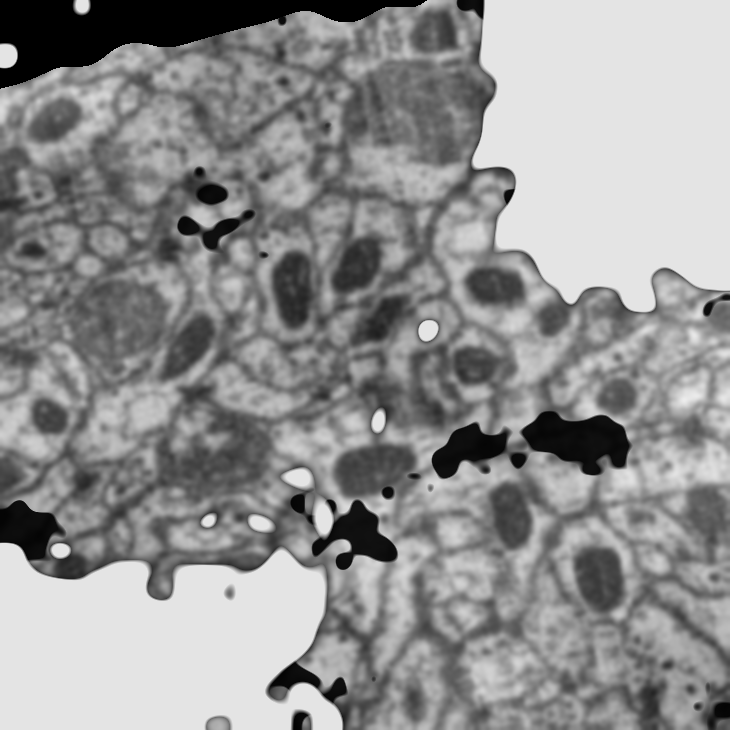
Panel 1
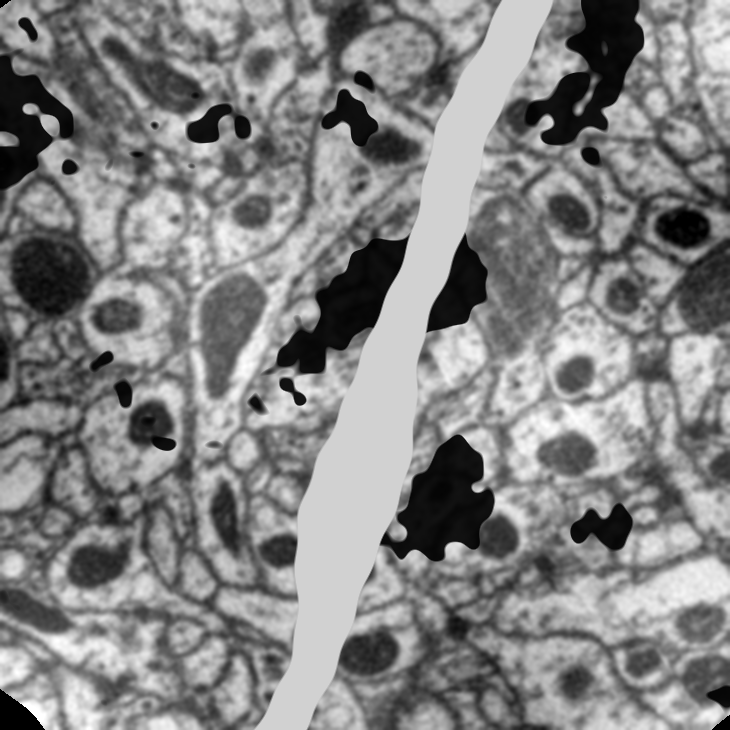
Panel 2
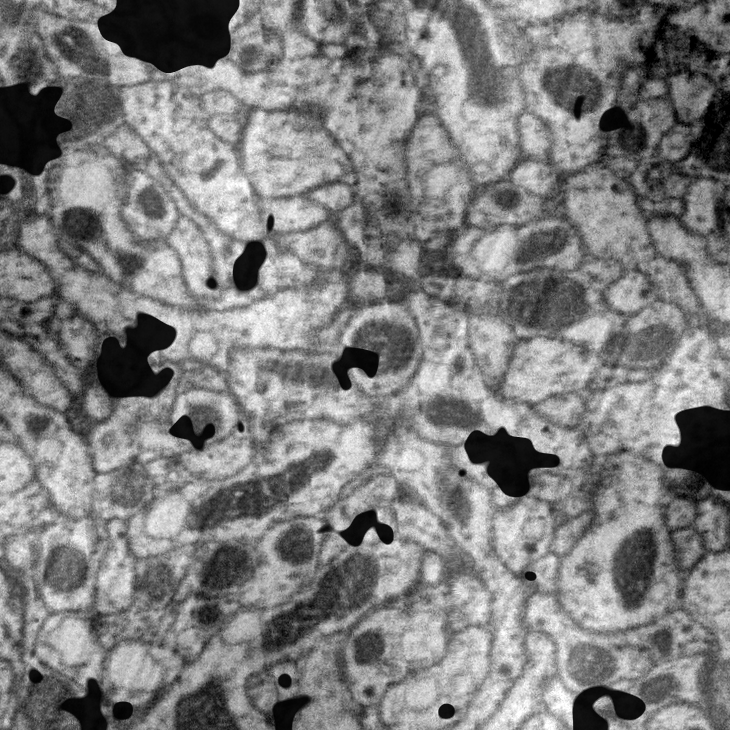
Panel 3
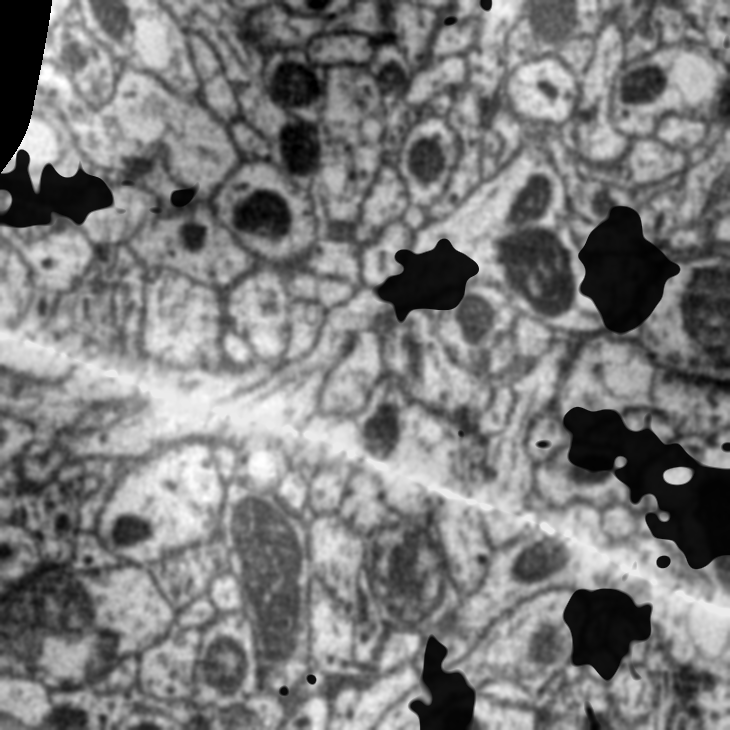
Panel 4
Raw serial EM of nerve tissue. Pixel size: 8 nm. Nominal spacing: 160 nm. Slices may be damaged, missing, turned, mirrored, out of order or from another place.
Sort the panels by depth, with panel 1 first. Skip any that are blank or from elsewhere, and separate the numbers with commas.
1, 4, 3, 2

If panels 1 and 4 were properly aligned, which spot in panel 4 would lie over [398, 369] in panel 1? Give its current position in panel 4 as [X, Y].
[480, 378]

